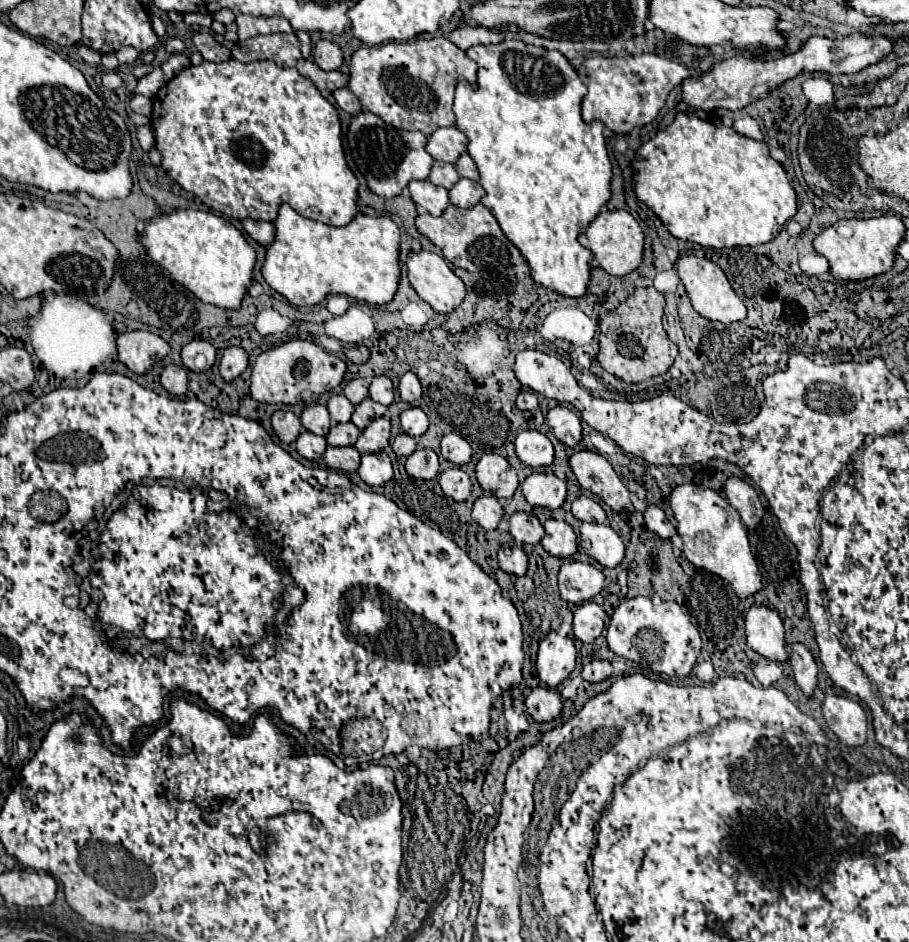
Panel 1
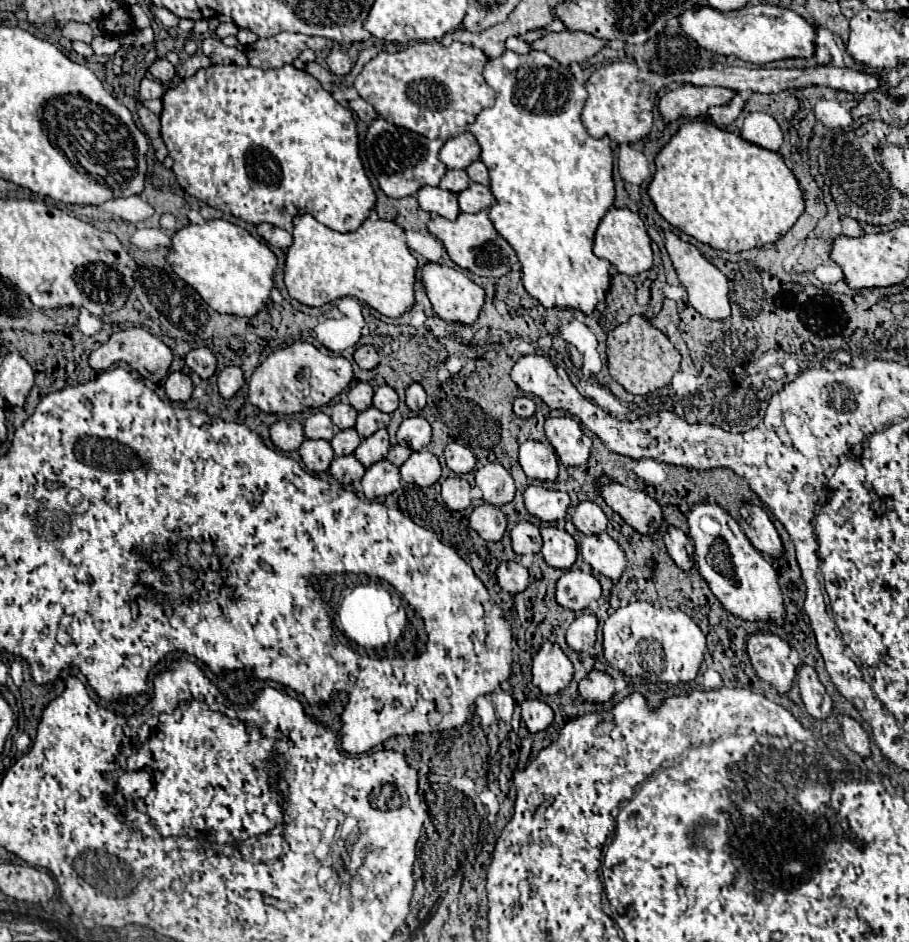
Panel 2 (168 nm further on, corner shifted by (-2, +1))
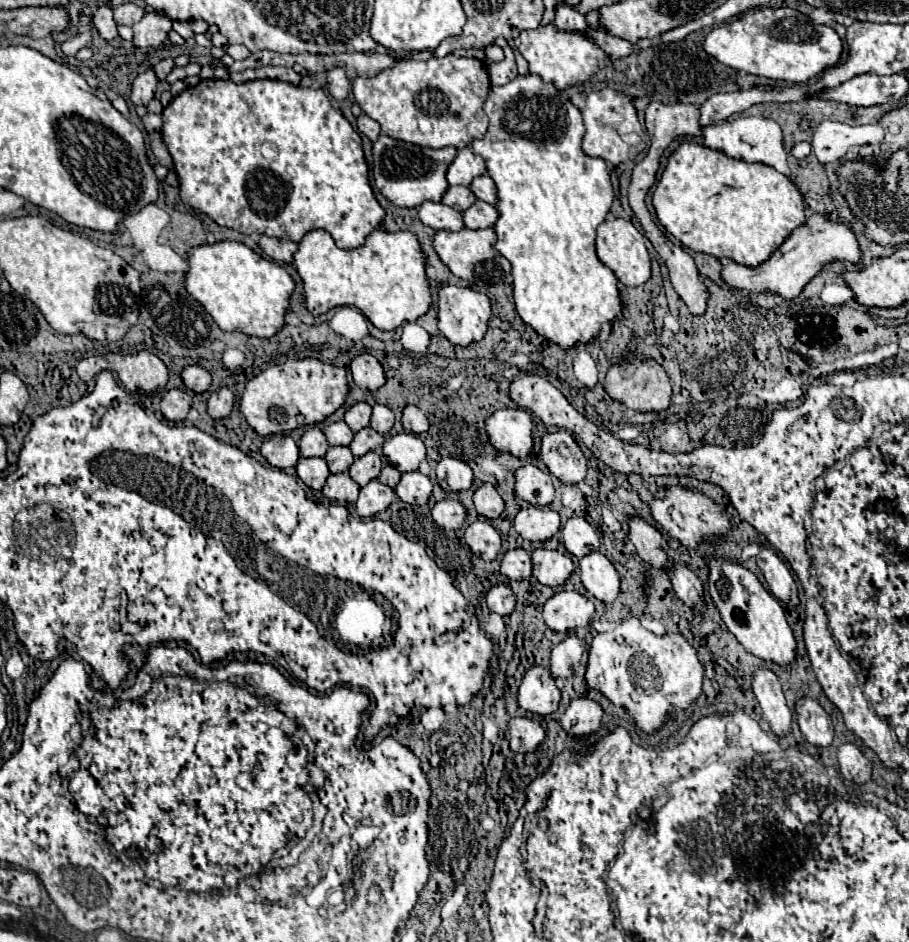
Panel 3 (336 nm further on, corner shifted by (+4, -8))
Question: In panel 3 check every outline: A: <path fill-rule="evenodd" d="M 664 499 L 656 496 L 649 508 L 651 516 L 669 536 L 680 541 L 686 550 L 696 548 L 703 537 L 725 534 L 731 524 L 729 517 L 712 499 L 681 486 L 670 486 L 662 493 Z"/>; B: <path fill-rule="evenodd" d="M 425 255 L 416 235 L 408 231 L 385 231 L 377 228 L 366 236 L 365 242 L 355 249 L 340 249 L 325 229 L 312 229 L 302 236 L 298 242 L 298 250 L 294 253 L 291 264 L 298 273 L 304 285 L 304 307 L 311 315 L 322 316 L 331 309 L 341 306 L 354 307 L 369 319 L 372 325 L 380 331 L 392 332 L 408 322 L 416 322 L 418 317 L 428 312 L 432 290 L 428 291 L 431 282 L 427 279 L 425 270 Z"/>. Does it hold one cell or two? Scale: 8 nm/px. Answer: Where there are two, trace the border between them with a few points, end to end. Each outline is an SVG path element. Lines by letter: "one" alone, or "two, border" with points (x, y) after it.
A: one
B: one

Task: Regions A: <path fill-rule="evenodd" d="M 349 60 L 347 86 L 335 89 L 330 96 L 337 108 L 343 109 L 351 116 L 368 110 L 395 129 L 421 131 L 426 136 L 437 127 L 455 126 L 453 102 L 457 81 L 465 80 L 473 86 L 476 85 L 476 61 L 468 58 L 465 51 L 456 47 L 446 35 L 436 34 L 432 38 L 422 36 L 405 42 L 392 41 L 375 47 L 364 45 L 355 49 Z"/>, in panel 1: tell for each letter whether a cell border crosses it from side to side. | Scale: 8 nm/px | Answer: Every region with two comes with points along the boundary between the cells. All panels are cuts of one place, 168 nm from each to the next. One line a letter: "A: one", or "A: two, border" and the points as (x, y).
A: two, border (348, 86), (349, 90), (359, 100), (363, 109)

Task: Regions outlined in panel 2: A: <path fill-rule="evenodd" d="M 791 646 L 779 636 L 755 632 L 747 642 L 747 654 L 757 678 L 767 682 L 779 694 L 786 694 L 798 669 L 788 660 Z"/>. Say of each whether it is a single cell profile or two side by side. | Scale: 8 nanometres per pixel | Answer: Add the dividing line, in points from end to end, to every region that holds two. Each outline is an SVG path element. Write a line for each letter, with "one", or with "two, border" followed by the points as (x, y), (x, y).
A: one

